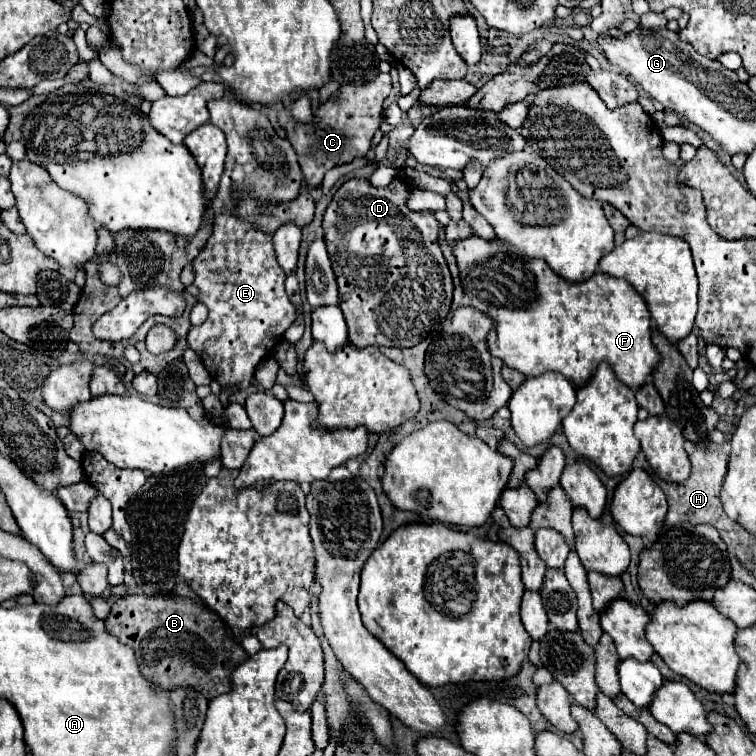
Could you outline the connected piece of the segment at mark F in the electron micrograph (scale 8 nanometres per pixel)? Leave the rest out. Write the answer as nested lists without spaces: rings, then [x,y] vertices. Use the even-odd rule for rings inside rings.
[[[475,234],[457,240],[453,254],[471,308],[495,322],[487,334],[487,348],[505,366],[529,378],[549,370],[561,372],[571,384],[581,386],[599,362],[607,362],[631,388],[649,380],[657,362],[657,350],[651,344],[651,316],[645,300],[627,280],[595,272],[583,282],[569,282],[557,276],[545,260],[527,258],[499,238],[483,240]]]

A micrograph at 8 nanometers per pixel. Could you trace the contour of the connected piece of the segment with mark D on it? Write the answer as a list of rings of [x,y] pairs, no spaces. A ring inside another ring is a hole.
[[[351,178],[335,192],[325,212],[325,244],[339,288],[339,308],[347,322],[347,338],[353,346],[411,348],[425,340],[449,314],[453,282],[437,244],[439,222],[433,212],[411,212],[407,208],[409,192],[411,186],[399,178],[385,188],[371,186],[367,178]]]

